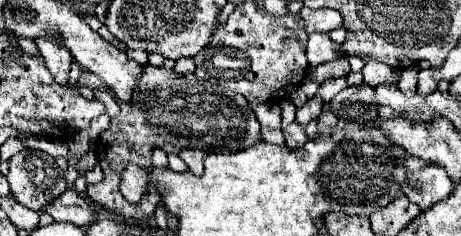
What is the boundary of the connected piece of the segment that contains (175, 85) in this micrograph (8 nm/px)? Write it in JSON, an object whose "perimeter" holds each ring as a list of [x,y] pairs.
{"perimeter":[[[145,65],[131,101],[125,103],[117,99],[117,105],[119,115],[111,119],[109,129],[101,133],[95,145],[105,177],[101,183],[87,187],[87,193],[97,205],[127,219],[151,217],[159,203],[155,187],[147,189],[141,203],[129,203],[119,191],[123,169],[131,163],[141,169],[149,169],[153,149],[163,149],[167,155],[177,155],[183,149],[199,149],[203,153],[237,153],[261,141],[261,125],[247,99],[215,81],[199,79],[195,73],[179,75],[173,69]]]}

